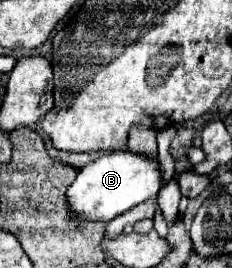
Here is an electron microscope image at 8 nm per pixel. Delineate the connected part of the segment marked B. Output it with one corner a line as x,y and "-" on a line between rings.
113,151
97,161
85,165
77,179
67,189
67,203
73,213
77,213
77,225
85,219
91,221
111,221
119,213
157,197
157,191
163,185
163,171
159,157
137,155
133,151

